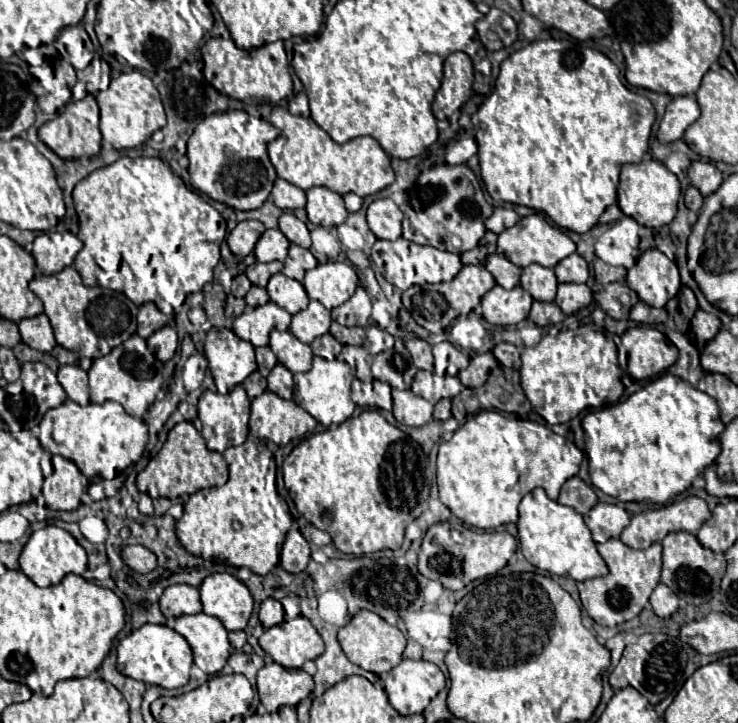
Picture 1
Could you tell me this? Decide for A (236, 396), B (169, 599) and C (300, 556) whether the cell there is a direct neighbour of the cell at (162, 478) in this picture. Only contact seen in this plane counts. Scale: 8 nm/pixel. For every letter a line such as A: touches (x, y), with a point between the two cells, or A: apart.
A: touches (207, 445)
B: apart
C: apart

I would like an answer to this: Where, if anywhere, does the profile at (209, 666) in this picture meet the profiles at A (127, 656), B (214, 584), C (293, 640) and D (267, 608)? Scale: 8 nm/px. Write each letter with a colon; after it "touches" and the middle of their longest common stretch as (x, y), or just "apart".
A: touches (187, 643)
B: touches (217, 618)
C: apart
D: apart

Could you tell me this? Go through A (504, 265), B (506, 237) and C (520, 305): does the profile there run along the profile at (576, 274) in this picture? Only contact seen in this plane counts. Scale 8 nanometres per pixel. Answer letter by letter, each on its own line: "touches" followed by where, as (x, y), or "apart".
A: apart
B: touches (564, 258)
C: apart

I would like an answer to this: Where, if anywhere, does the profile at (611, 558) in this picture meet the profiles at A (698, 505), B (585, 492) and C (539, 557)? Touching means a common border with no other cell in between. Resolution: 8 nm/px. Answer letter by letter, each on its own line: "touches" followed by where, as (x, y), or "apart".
A: touches (636, 548)
B: apart
C: touches (605, 564)

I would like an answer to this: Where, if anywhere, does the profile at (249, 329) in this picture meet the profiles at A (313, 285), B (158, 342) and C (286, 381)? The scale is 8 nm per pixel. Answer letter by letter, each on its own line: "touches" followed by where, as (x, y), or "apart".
A: apart
B: apart
C: apart

